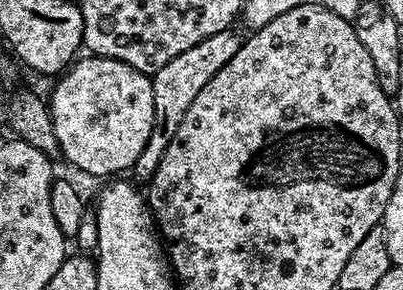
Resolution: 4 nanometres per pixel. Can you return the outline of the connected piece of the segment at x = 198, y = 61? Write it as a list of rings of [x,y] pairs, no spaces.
[[[227,28],[216,32],[216,36],[208,36],[208,40],[200,40],[200,44],[188,48],[188,52],[180,52],[180,56],[168,60],[164,68],[160,68],[152,75],[154,123],[148,136],[148,144],[144,144],[144,152],[136,156],[136,164],[132,168],[135,179],[149,180],[156,172],[156,168],[160,168],[160,156],[164,156],[168,144],[172,144],[172,136],[176,136],[176,128],[180,128],[184,112],[192,108],[192,100],[200,96],[200,88],[204,88],[204,84],[208,84],[208,80],[212,80],[212,76],[216,76],[216,72],[220,72],[220,68],[224,68],[224,64],[228,64],[232,56],[236,56],[243,39],[237,38],[232,31],[233,29]]]

